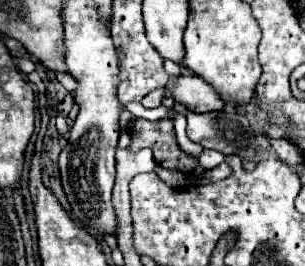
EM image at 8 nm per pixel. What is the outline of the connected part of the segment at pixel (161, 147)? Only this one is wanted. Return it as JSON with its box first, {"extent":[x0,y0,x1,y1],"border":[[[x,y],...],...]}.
{"extent":[129,118,197,172],"border":[[[137,118],[131,134],[129,150],[137,152],[141,148],[151,148],[155,162],[163,168],[175,168],[181,172],[191,172],[197,168],[197,158],[185,154],[175,140],[173,120],[163,118],[157,122],[149,122],[145,118]]]}

